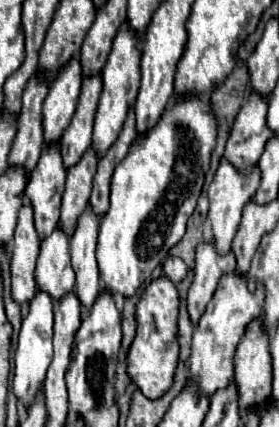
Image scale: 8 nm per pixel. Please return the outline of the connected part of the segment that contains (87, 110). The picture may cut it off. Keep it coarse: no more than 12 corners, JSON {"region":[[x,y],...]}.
{"region":[[101,74],[83,78],[77,110],[61,136],[67,168],[91,146]]}

